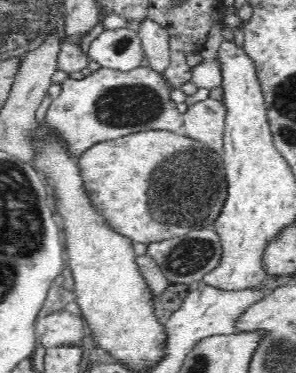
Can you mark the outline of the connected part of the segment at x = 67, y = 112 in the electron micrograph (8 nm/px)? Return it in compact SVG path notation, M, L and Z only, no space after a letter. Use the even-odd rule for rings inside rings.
M139 66L130 71L113 70L102 67L99 70L84 72L83 78L65 78L61 81L61 92L52 97L45 118L40 125L40 140L47 137L59 141L68 158L78 157L86 148L97 144L101 140L113 140L127 136L130 132L139 132L147 129L163 129L180 132L182 126L182 113L179 113L177 104L171 99L172 89L162 75L147 66Z

